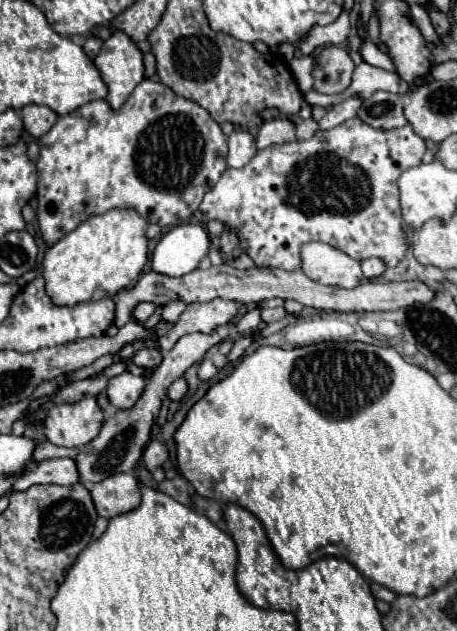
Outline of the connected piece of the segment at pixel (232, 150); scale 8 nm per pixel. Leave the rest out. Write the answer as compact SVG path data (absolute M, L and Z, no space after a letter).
M235 130L229 136L227 166L243 168L255 154L257 154L257 146L255 146L255 138L249 130Z

